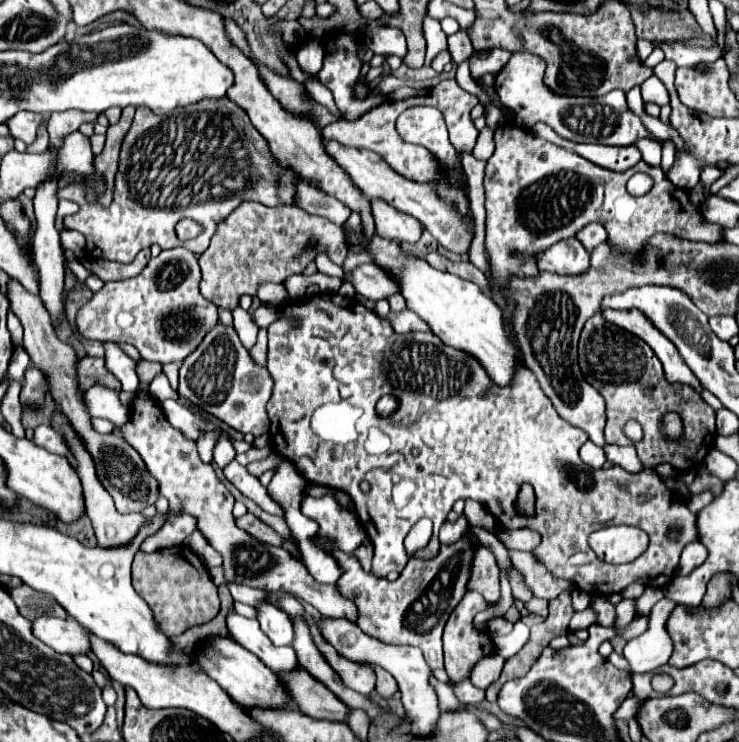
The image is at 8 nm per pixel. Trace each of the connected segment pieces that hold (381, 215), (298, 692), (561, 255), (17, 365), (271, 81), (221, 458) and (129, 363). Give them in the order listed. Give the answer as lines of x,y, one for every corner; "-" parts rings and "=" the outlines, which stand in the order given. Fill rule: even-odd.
372,200
372,216
376,220
376,234
402,244
416,244
422,236
422,226
416,218
402,214
382,200
=
296,668
292,672
280,674
290,698
298,704
298,708
310,718
346,722
352,708
348,708
336,694
332,694
322,682
312,678
304,668
=
568,238
536,254
536,264
538,270
548,270
558,276
576,276
588,270
590,254
578,242
578,238
=
16,347
7,373
9,380
23,381
24,373
30,363
30,357
23,347
=
256,62
262,80
266,82
268,90
282,102
282,106
286,106
290,112
298,112
298,114
306,114
308,116
308,102
304,98
300,98
302,94
302,86
296,84
294,80
288,80
284,76
276,76
272,70
260,66
=
224,438
224,440
220,440
220,442
216,444
216,448
214,448
214,462
216,462
220,468
228,466
228,462
232,462
234,456
236,456
236,450
234,450
234,446
230,444
230,440
=
108,342
106,348
106,368
110,374
114,374
126,392
136,392
138,388
138,376
136,376
136,362
126,356
116,344

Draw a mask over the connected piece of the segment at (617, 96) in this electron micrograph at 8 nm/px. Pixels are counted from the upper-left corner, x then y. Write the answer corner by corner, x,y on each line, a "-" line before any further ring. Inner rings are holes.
516,52
494,78
494,90
498,92
500,102
514,110
516,124
520,124
522,128
530,130
536,122
544,122
566,140
608,146
630,146
634,144
634,140
650,136
640,118
628,110
626,96
622,90
612,90
600,98
562,96
544,86
544,70
546,62
540,56

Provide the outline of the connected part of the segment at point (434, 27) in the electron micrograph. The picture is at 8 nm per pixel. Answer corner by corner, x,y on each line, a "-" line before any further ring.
426,15
423,20
423,32
426,42
428,42
424,66
430,66
432,60
434,60
442,50
446,50
446,34
442,32
440,22
428,15

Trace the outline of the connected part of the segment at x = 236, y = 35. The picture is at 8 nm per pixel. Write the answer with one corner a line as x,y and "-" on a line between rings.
224,20
224,24
226,24
226,34
230,36
230,40
246,54
246,56
250,56
252,58
252,54
250,54
250,50
248,50
248,46
246,46
246,38
244,38
244,32
232,22
232,20

